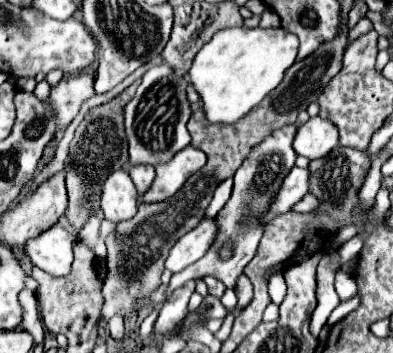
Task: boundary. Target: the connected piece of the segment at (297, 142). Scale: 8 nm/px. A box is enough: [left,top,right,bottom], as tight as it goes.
[294,116,338,160]

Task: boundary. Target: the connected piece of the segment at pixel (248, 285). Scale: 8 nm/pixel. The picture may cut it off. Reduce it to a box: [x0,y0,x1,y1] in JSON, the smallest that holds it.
[236,274,252,308]

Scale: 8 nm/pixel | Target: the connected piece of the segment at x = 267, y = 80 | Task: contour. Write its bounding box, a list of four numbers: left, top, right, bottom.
[188,28,298,124]

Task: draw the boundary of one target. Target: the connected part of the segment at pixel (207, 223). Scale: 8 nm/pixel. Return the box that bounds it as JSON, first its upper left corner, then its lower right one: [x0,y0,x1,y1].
[166,218,216,272]

